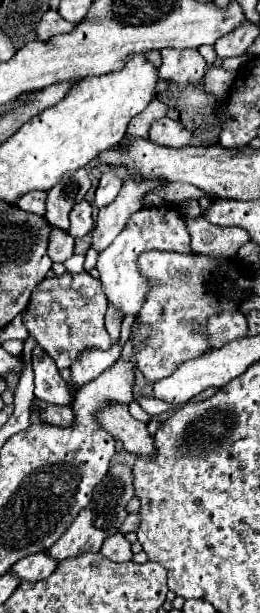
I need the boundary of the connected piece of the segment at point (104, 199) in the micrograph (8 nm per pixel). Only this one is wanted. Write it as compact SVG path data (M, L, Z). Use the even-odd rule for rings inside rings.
M110 166L110 168L102 174L102 178L100 178L94 206L96 206L96 208L104 208L106 204L110 204L110 200L114 200L114 196L118 196L120 186L122 186L122 178L116 174L116 168Z

